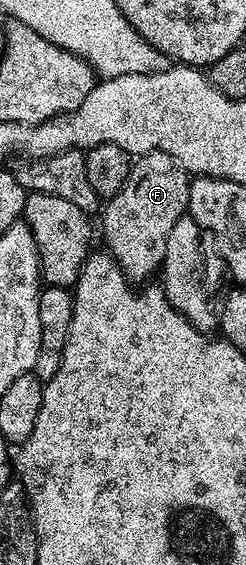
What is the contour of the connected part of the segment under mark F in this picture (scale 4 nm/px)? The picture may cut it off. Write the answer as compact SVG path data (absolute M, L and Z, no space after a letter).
M153 150L149 154L140 155L130 165L123 188L119 188L116 196L104 203L105 215L101 218L99 234L100 237L101 234L105 237L104 249L119 264L119 268L130 282L144 283L152 279L149 278L152 274L154 277L160 271L167 252L167 236L175 225L175 220L179 220L188 211L190 181L191 175L183 169L177 159L172 158L170 154L164 154L161 150Z

